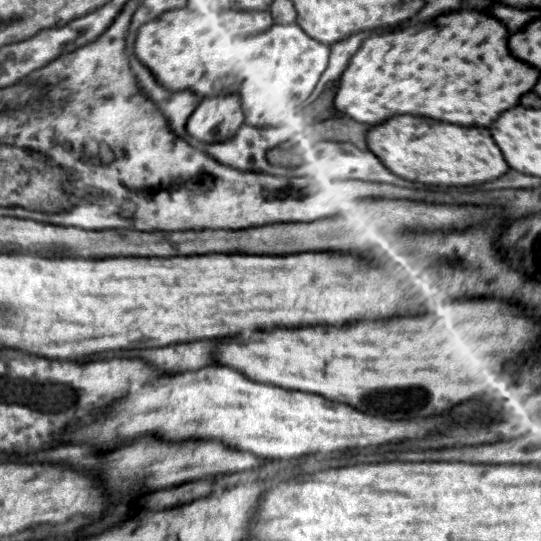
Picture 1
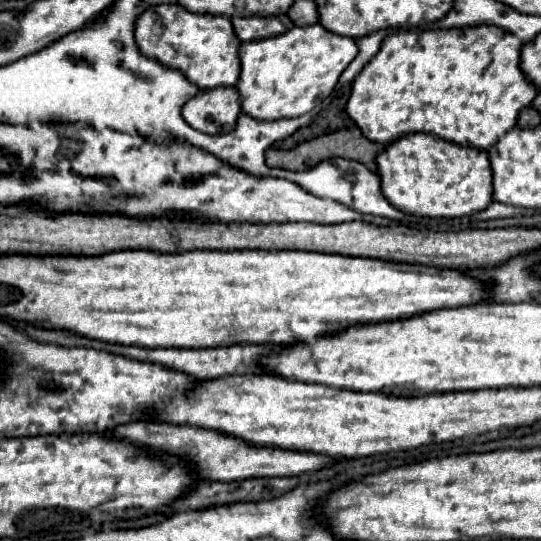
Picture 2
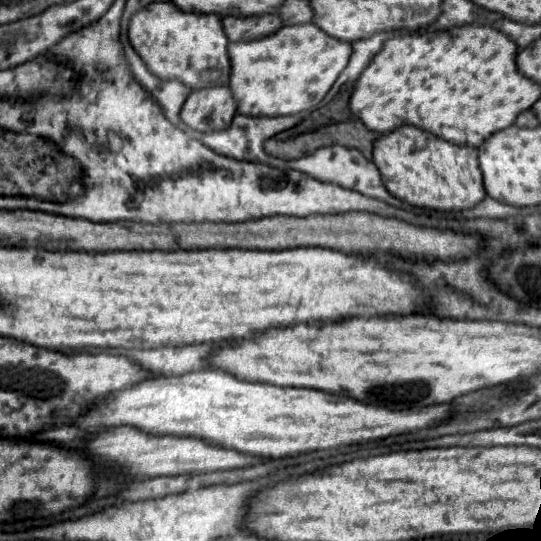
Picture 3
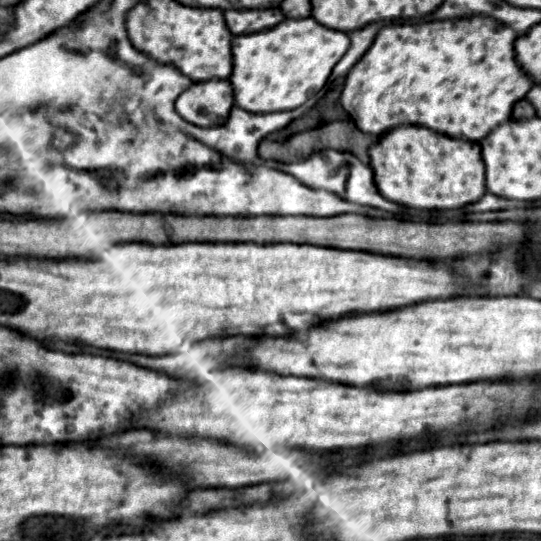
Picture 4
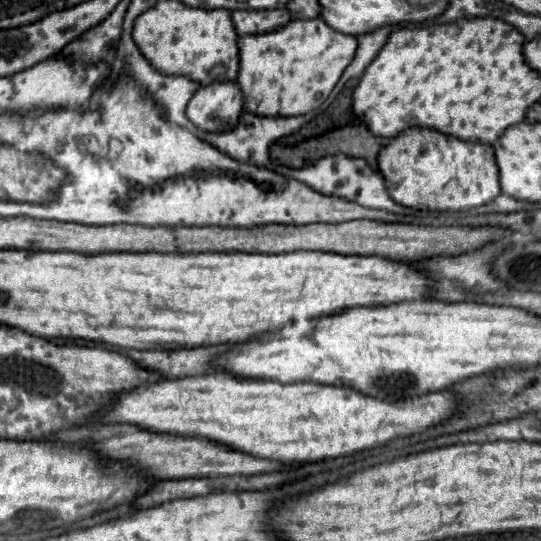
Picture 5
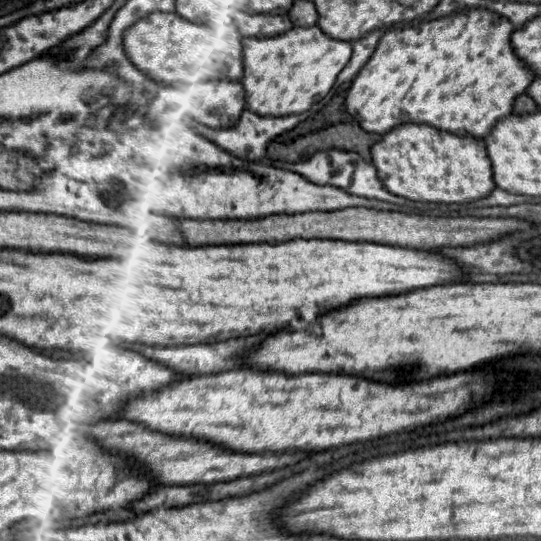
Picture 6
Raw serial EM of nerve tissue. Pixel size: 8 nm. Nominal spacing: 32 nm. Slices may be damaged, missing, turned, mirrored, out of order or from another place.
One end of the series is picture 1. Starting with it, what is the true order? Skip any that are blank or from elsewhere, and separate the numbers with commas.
1, 3, 5, 6, 4, 2

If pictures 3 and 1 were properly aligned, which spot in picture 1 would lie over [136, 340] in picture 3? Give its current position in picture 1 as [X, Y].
[147, 340]

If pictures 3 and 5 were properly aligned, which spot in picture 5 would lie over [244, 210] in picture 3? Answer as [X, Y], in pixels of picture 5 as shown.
[246, 214]

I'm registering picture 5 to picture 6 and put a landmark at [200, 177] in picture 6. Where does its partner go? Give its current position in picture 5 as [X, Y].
[201, 185]

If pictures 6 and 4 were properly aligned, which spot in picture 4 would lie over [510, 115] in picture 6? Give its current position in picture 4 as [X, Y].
[508, 120]

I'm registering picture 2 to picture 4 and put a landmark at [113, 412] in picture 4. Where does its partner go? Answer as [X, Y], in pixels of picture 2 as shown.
[106, 405]

